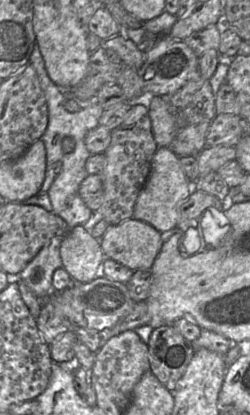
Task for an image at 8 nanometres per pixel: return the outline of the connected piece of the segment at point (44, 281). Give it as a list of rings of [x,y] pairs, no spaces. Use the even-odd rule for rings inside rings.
[[[64,236],[53,237],[27,264],[27,266],[20,272],[22,281],[27,287],[41,300],[46,299],[53,292],[52,276],[56,269],[62,267],[62,260],[60,257],[60,247]]]

